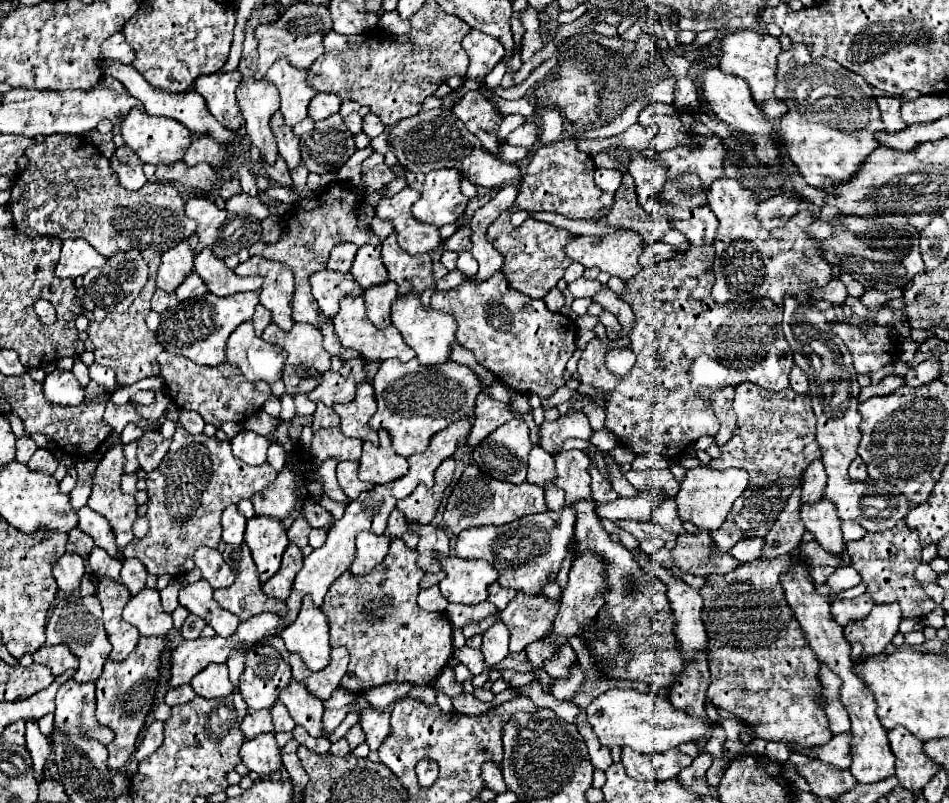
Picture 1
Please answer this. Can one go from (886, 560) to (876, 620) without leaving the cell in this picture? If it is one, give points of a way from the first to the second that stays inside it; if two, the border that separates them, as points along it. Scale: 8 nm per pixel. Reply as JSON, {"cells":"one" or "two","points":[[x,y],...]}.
{"cells":"two","points":[[875,605],[898,603],[902,607],[901,611],[903,612],[903,617]]}

